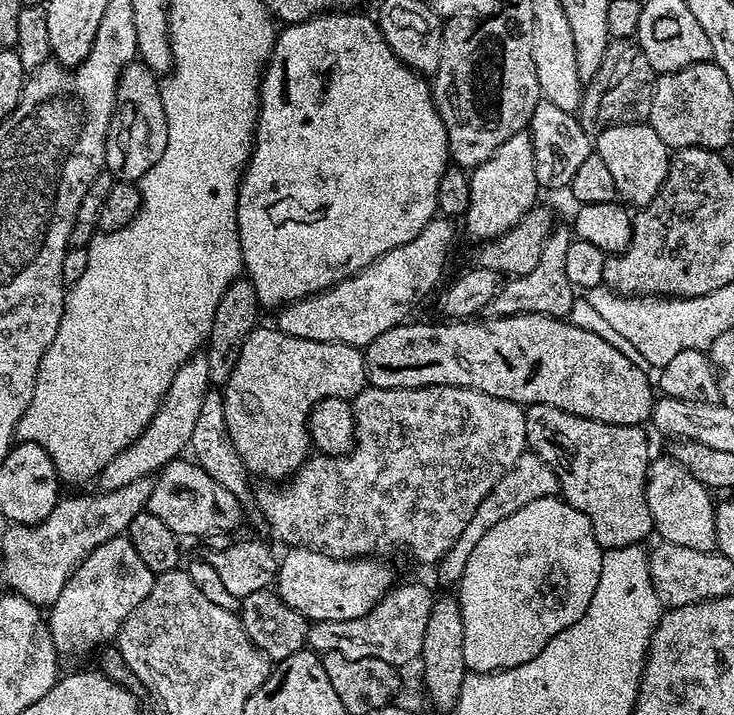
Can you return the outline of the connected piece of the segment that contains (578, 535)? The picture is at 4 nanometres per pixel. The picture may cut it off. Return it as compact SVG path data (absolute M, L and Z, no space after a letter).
M556 496L526 502L522 510L514 510L510 518L502 518L502 522L490 526L470 553L458 585L467 671L487 674L522 666L522 662L530 662L530 658L539 654L554 634L566 630L566 626L574 626L574 622L586 614L586 606L590 606L590 598L594 598L594 590L598 590L604 553L598 538L594 538L590 518Z

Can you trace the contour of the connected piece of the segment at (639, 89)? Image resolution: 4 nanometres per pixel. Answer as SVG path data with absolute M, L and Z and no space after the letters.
M635 39L612 40L606 50L606 58L602 58L602 66L598 66L598 74L584 84L584 97L580 103L578 119L589 134L595 134L619 124L642 124L647 121L650 114L650 102L654 98L654 86L658 73L646 62L646 54L642 54L640 45Z

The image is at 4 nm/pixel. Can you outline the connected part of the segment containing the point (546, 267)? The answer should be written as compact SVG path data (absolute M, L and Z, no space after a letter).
M560 226L553 227L552 232L546 238L542 258L538 258L538 266L534 266L530 274L509 279L499 289L496 297L487 306L486 312L489 317L513 316L527 312L553 318L564 318L569 315L567 312L572 308L574 289L570 278L566 278L566 250L574 236L569 229L568 232Z

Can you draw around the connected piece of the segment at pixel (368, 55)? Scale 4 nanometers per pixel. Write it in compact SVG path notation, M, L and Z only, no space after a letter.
M360 10L322 12L297 24L279 29L276 45L270 54L264 74L260 78L260 113L256 119L256 139L252 142L252 155L240 178L240 193L236 203L236 217L240 231L240 245L246 278L254 286L256 303L261 309L279 310L307 296L315 296L342 282L374 262L382 254L418 238L424 227L437 215L439 180L450 164L446 126L432 101L429 81L421 73L406 67L390 50L375 19L363 16Z

